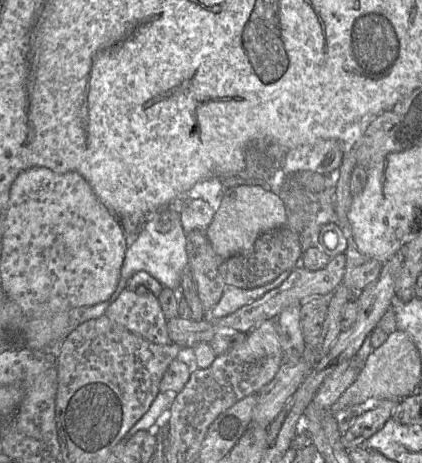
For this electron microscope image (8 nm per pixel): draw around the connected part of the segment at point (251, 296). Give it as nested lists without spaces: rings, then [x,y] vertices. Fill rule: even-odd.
[[[285,271],[272,282],[251,289],[243,289],[225,284],[220,300],[208,313],[209,318],[216,319],[227,316],[241,307],[252,303],[265,293],[278,287],[290,275],[291,271]]]

